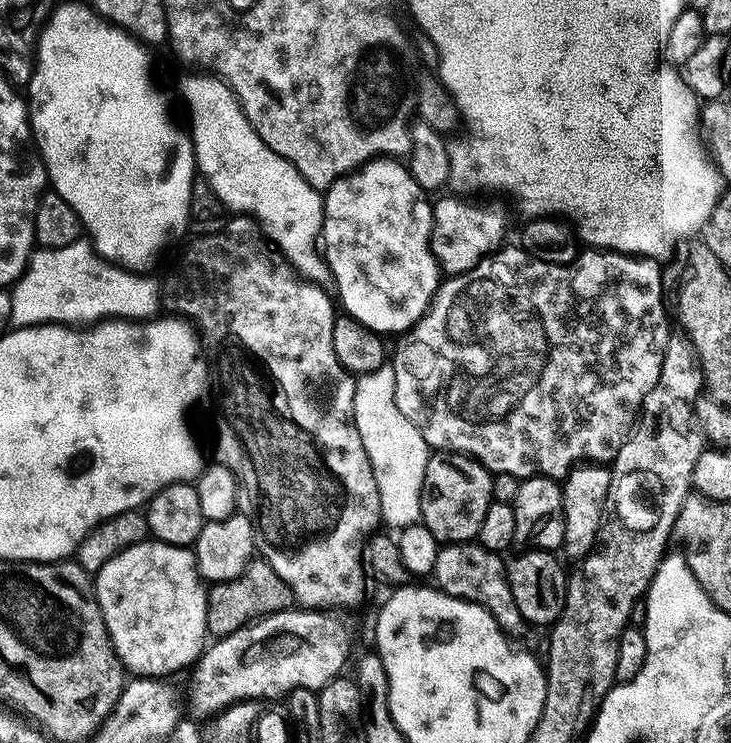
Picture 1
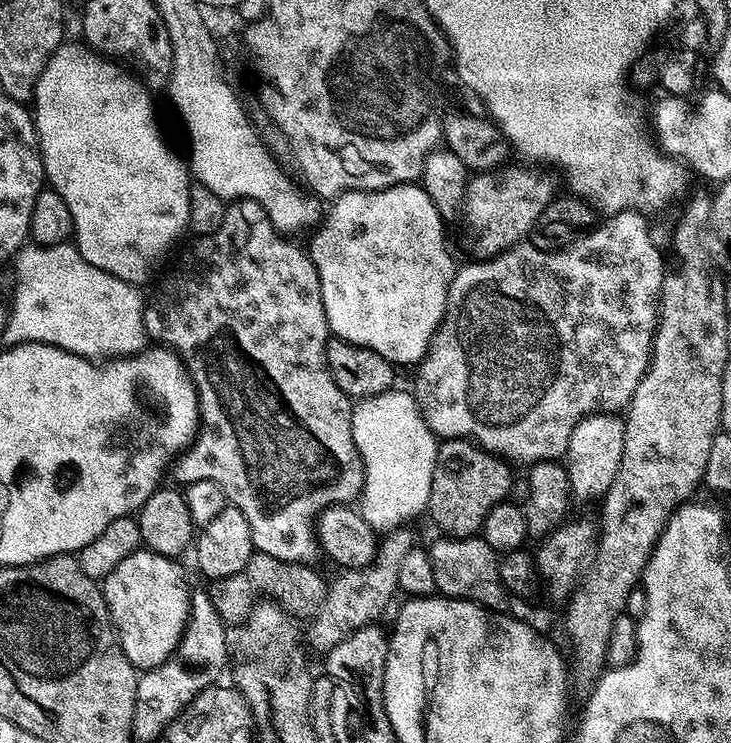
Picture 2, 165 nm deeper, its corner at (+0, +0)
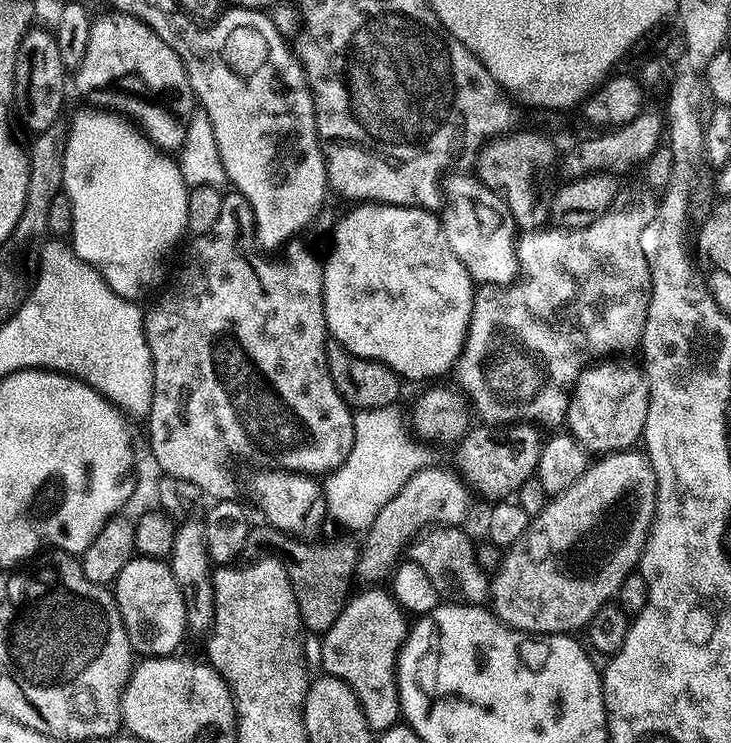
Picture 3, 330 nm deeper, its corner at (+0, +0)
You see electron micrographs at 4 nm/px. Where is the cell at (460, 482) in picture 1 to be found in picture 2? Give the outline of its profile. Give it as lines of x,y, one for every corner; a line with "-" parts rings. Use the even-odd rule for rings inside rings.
444,440
436,450
436,469
432,475
427,515
432,515
433,522
444,531
441,533
445,537
477,535
483,529
486,514
490,514
494,506
505,503
511,493
514,479
511,470
509,461
486,451
479,444
473,444
470,440

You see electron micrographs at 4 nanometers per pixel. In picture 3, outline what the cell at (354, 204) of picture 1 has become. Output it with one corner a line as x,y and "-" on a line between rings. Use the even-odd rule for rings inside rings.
360,202
354,207
337,222
328,261
322,264
324,309
331,339
356,356
390,366
405,381
451,373
470,326
474,281
450,250
441,217
435,211
402,204

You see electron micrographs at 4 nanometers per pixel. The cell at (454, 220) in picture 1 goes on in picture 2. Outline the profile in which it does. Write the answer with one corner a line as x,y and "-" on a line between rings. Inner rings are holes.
530,166
524,167
528,168
505,169
500,174
502,175
500,178
493,173
479,173
469,179
462,212
467,224
479,231
476,236
476,248
474,250
477,259
492,259
504,251
519,245
523,241
521,239
526,235
530,236
535,229
535,224
541,216
542,210
546,208
551,200
555,199
557,193
555,192
556,180
550,173
544,172
548,170

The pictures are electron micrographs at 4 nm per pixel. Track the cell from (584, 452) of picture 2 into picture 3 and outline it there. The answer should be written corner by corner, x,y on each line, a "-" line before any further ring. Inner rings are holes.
608,358
603,362
592,362
587,365
581,371
580,375
576,377
575,384
572,385
570,389
570,395
568,398
568,419
566,421
566,428
570,435
582,445
583,448
589,452
589,454
611,454
613,452
623,452
625,450
631,449
632,444
641,439
644,434
644,427
646,426
646,410
648,409
648,381
646,379
645,373
641,371
639,367
636,368
632,364
619,364
618,361
612,360
616,358

